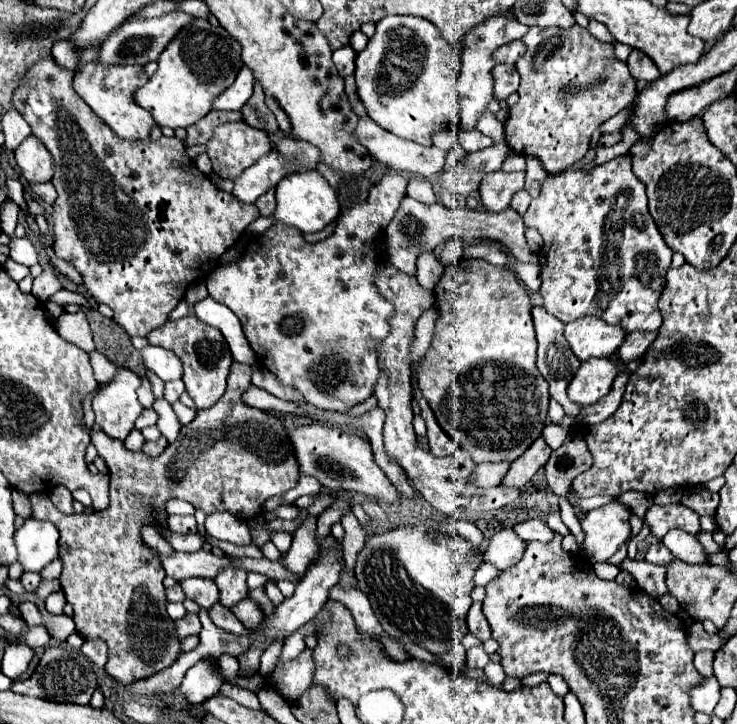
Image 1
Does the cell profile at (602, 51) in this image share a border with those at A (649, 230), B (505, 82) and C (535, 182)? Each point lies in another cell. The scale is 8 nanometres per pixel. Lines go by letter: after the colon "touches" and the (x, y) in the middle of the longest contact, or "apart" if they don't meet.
A: touches (556, 173)
B: touches (518, 76)
C: touches (539, 161)

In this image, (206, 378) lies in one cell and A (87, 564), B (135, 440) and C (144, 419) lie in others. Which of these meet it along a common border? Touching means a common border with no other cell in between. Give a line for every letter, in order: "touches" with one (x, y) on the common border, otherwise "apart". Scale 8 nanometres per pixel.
A: touches (223, 392)
B: apart
C: apart

